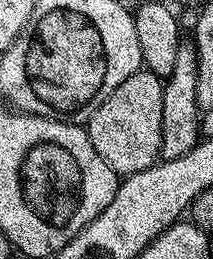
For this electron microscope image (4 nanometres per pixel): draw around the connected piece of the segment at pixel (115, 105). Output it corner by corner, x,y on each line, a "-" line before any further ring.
141,71
130,75
86,122
88,138
111,169
118,175
146,171
157,164
162,143
162,95
164,81
152,73

